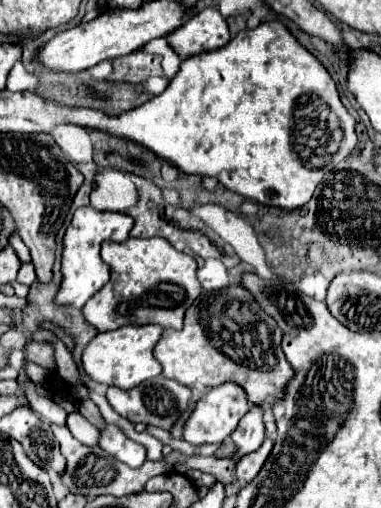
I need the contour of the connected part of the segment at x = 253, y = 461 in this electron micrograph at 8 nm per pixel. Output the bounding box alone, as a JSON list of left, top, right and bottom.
[237,439,273,483]

